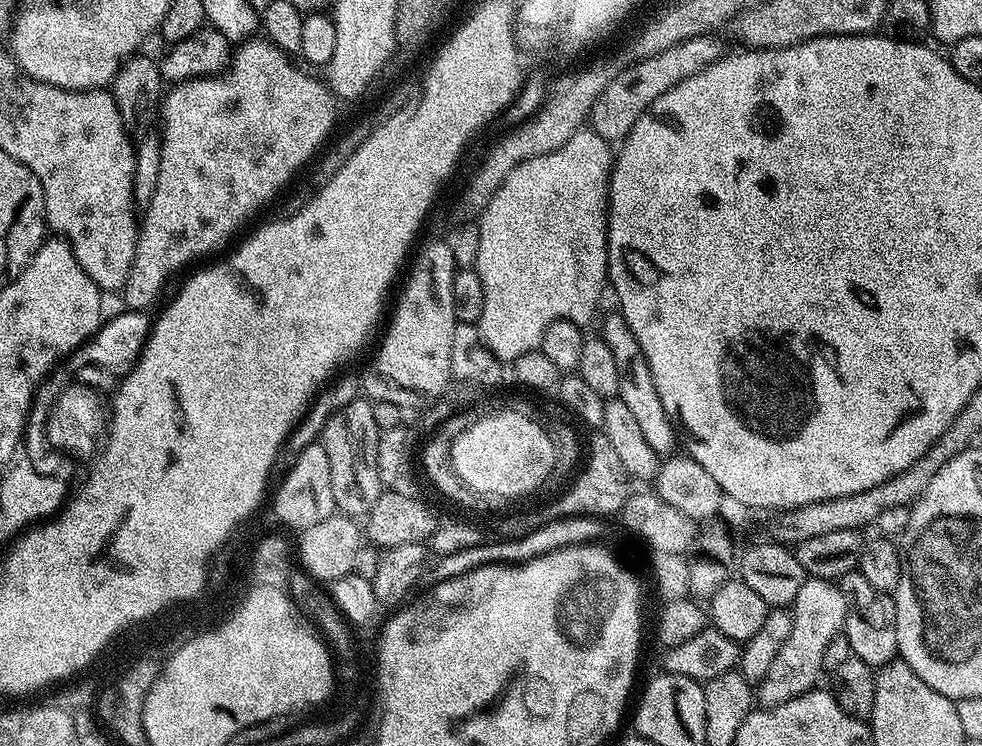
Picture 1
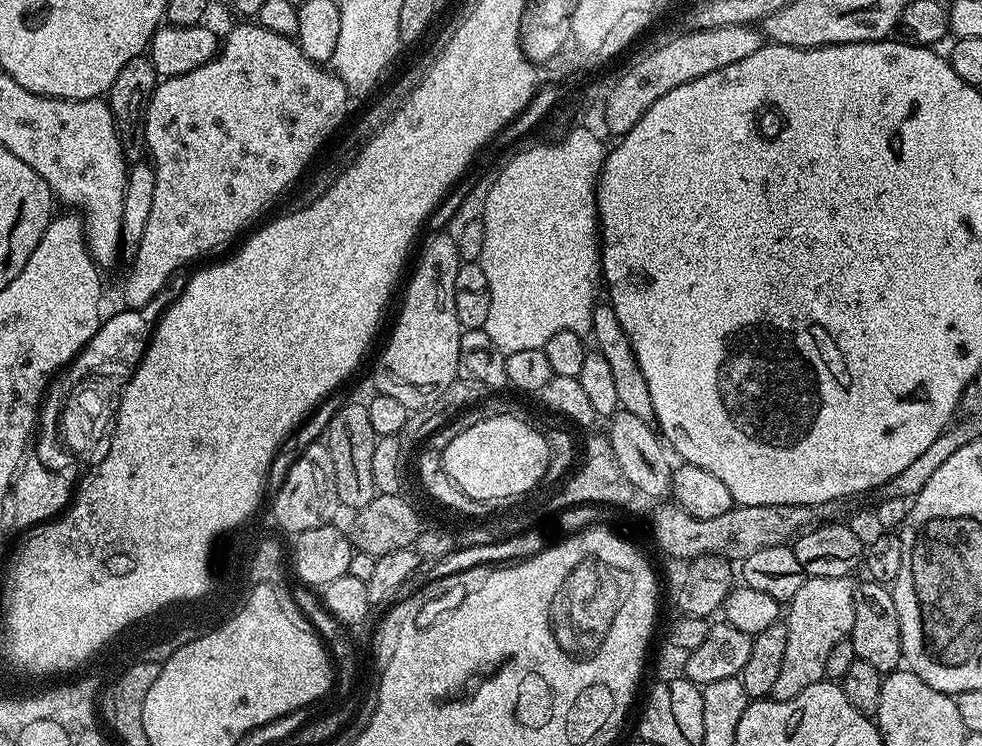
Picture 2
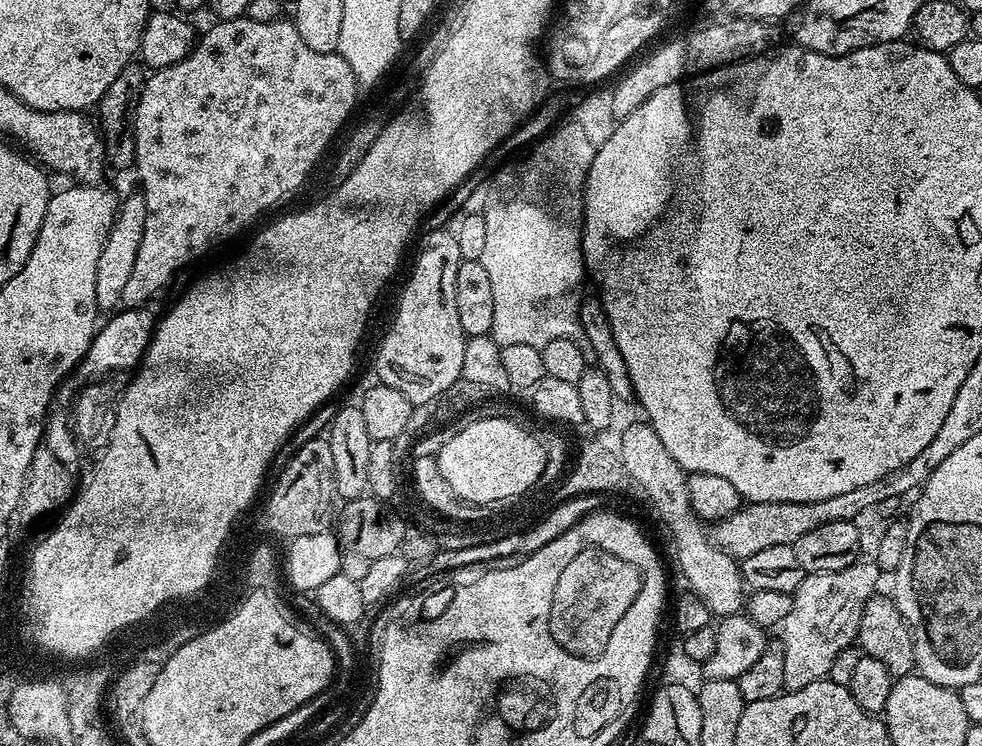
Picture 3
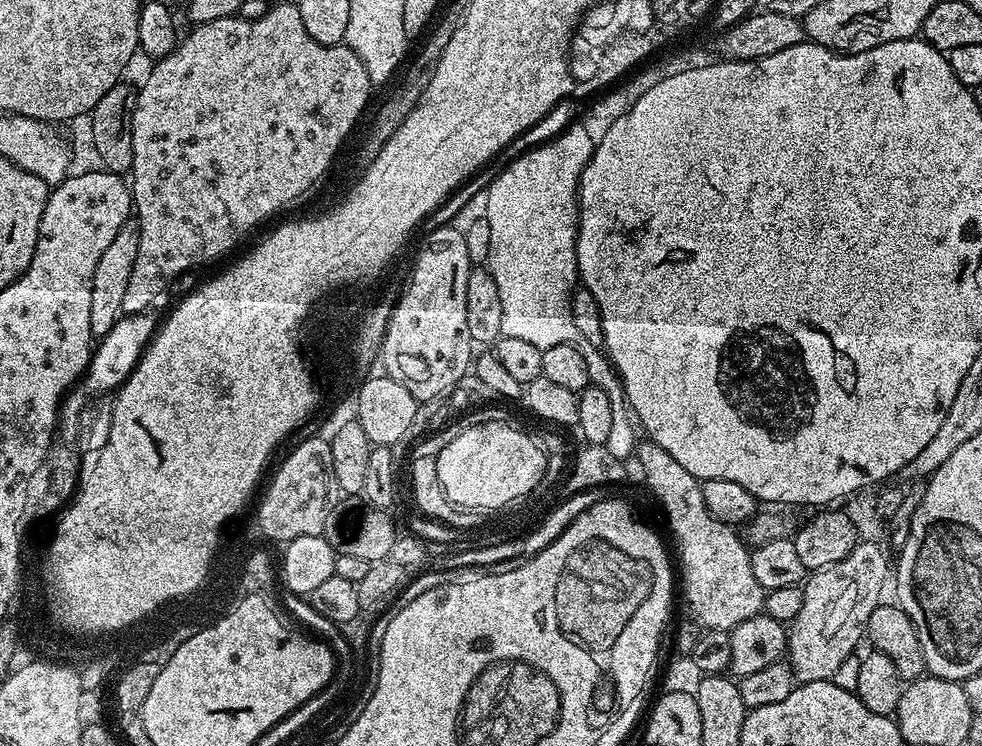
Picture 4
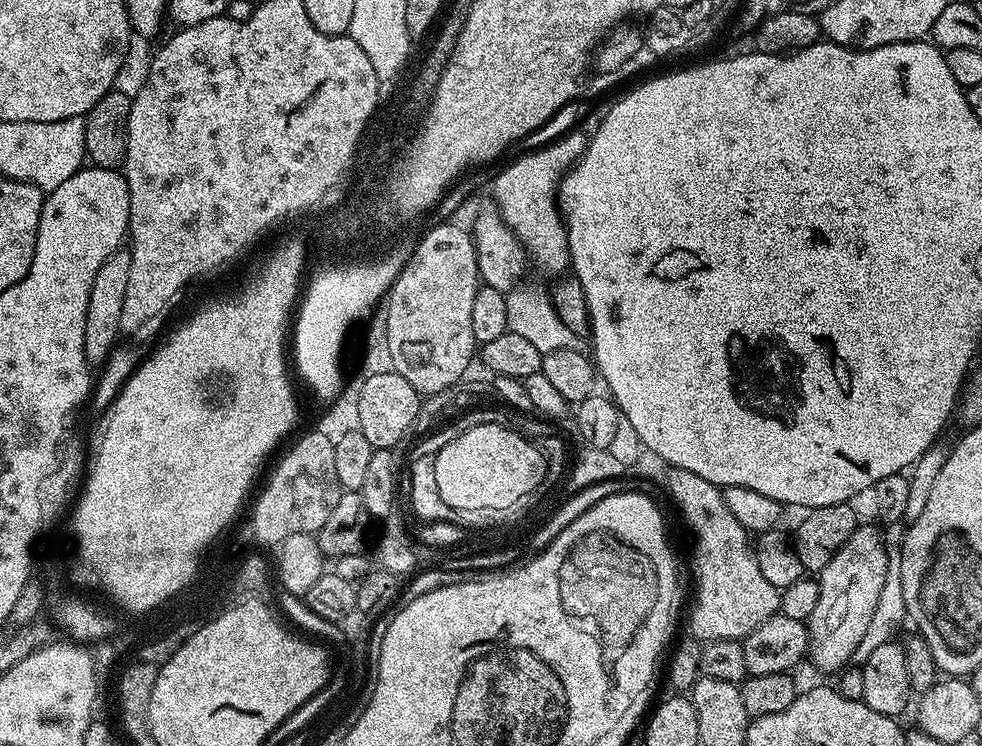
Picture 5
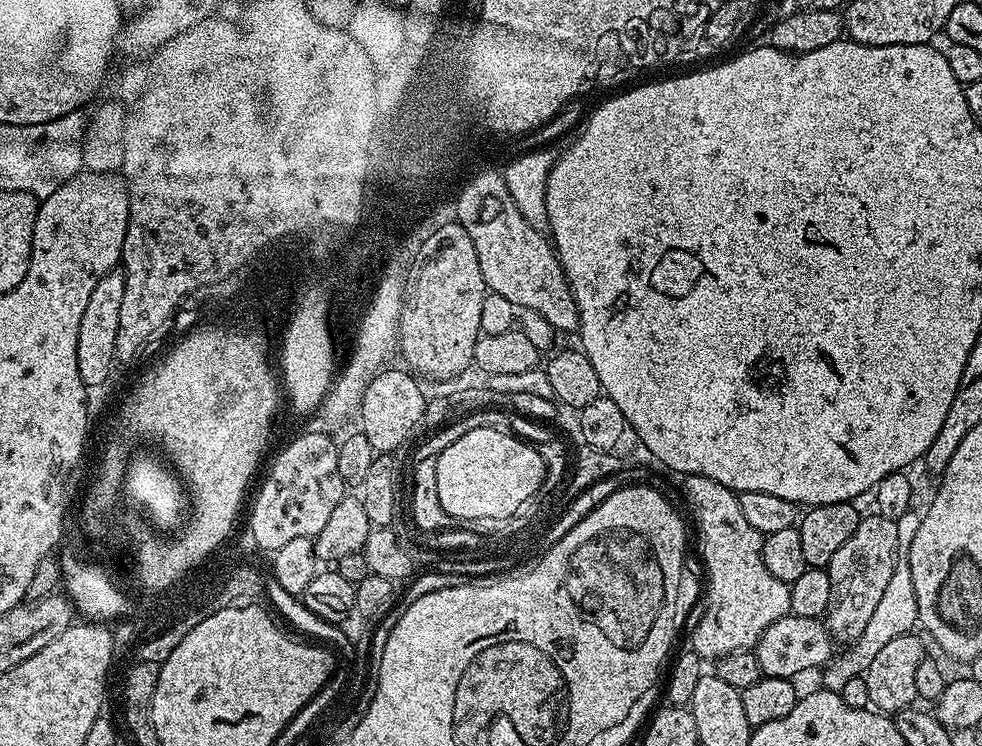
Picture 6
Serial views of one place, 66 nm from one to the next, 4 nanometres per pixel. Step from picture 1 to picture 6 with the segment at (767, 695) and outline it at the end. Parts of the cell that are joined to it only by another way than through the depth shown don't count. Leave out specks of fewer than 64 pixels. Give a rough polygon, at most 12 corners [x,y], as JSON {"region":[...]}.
{"region":[[865,515],[827,566],[833,641],[866,630],[894,574],[895,519]]}

